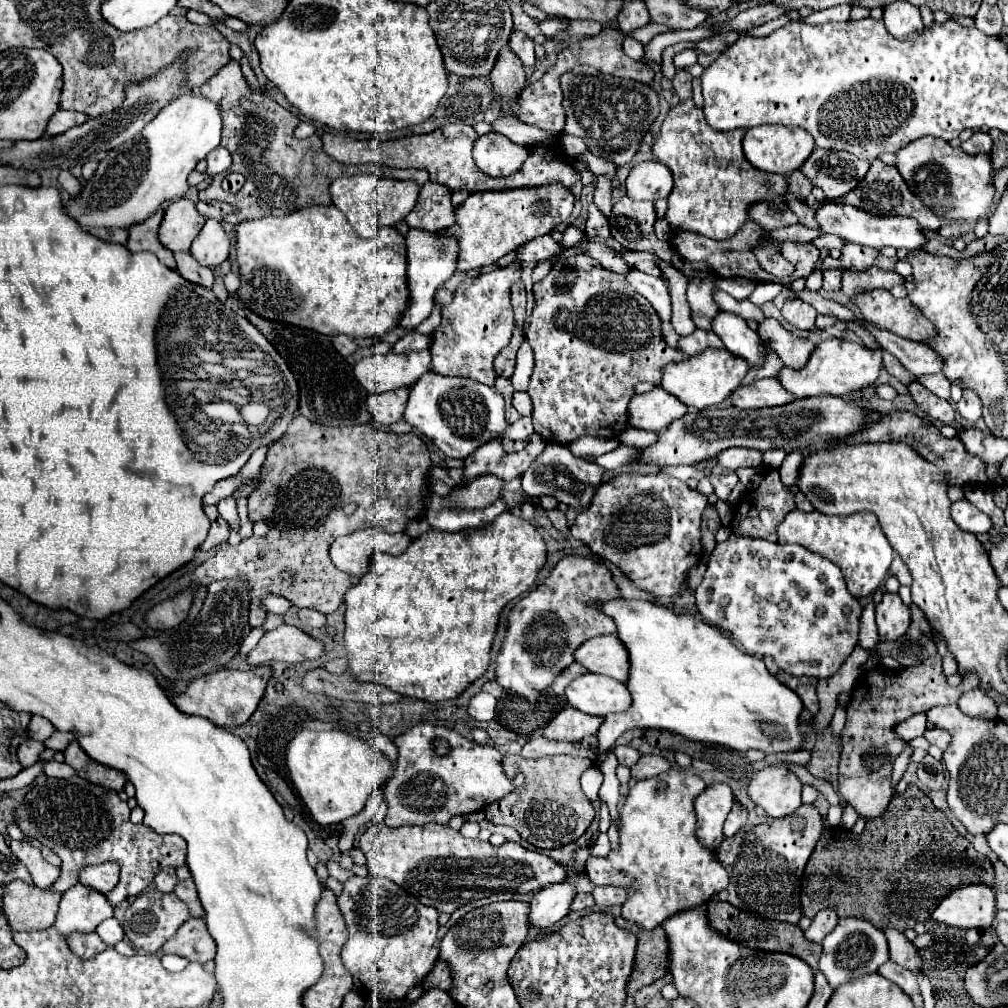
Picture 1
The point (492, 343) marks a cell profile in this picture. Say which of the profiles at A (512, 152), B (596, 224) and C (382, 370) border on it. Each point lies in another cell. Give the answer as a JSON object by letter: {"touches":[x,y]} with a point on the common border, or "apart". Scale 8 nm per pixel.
{"A":"apart","B":"apart","C":{"touches":[430,360]}}

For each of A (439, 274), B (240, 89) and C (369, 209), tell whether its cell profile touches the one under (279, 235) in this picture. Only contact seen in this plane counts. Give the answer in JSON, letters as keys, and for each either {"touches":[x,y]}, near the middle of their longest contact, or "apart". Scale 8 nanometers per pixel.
{"A":{"touches":[406,280]},"B":{"touches":[285,214]},"C":{"touches":[352,225]}}

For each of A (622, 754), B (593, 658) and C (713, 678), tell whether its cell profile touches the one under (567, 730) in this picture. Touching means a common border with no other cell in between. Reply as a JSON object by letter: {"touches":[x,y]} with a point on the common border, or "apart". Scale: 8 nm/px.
{"A":"apart","B":"apart","C":{"touches":[599,726]}}

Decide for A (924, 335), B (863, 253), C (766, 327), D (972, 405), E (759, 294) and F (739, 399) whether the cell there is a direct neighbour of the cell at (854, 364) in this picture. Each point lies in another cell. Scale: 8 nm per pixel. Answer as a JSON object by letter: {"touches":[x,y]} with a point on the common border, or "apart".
{"A":"apart","B":"apart","C":{"touches":[804,365]},"D":"apart","E":"apart","F":{"touches":[786,388]}}

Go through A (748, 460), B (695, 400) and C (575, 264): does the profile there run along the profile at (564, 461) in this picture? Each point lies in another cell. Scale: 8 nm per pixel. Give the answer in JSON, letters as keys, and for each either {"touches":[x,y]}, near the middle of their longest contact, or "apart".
{"A":"apart","B":"apart","C":{"touches":[557,443]}}

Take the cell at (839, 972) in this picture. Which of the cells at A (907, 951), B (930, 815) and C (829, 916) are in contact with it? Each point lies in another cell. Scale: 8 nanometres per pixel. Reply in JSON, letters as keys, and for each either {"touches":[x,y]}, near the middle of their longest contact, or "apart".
{"A":{"touches":[887,944]},"B":{"touches":[864,920]},"C":{"touches":[831,930]}}

